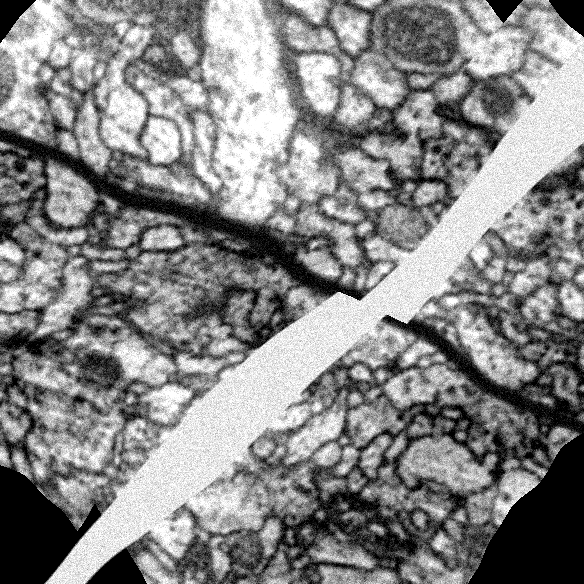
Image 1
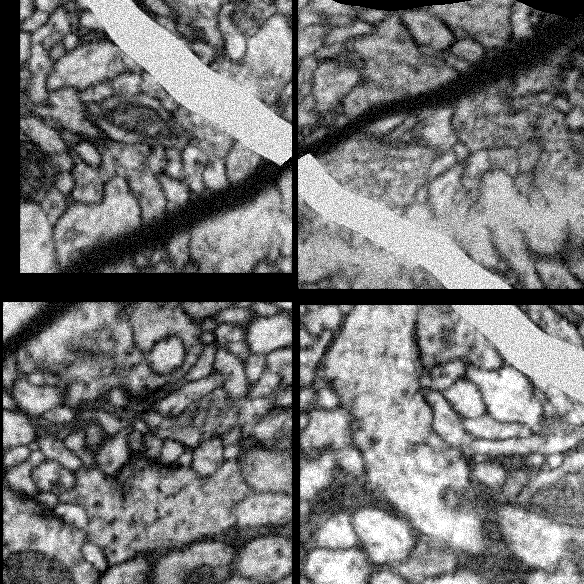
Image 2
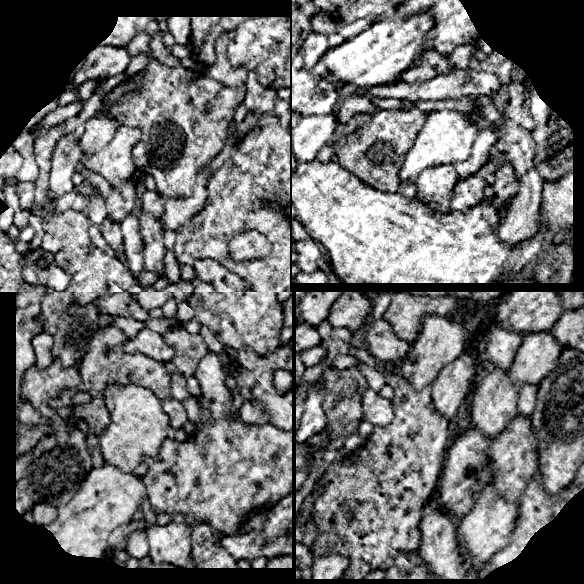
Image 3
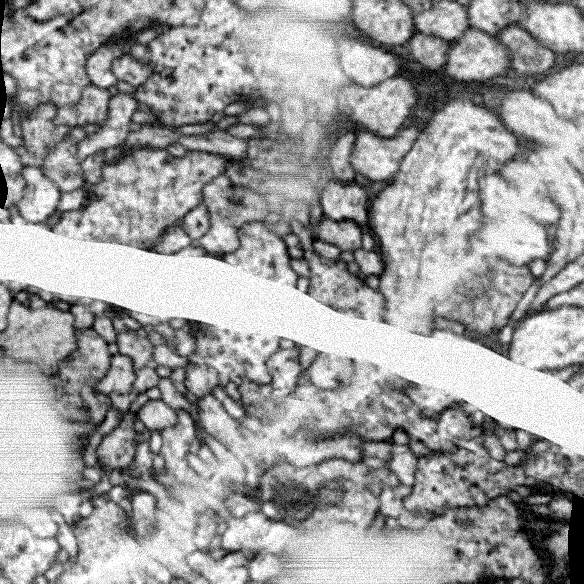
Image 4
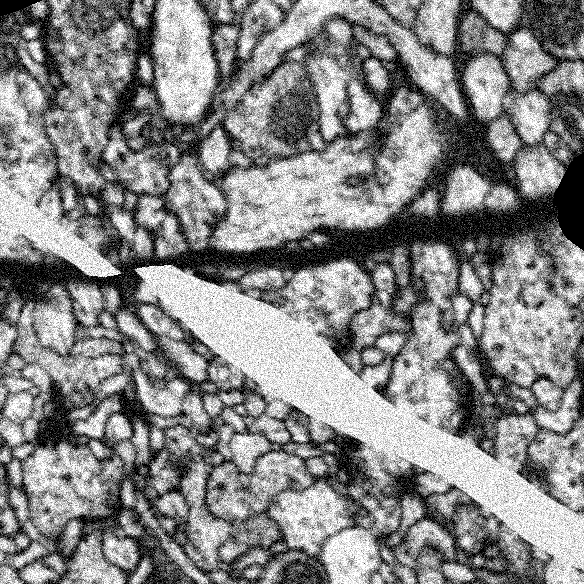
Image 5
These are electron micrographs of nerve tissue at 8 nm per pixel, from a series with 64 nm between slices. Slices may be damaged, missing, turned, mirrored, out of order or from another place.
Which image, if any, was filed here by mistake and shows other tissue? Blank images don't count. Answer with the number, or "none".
none

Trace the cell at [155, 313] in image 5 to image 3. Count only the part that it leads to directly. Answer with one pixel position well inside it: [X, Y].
[151, 202]

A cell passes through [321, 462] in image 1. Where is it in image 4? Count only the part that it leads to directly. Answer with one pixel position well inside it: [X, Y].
[156, 415]

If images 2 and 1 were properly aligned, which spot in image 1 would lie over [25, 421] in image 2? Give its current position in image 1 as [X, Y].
[579, 358]

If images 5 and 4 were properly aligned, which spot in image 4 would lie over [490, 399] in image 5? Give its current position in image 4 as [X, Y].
[132, 127]

